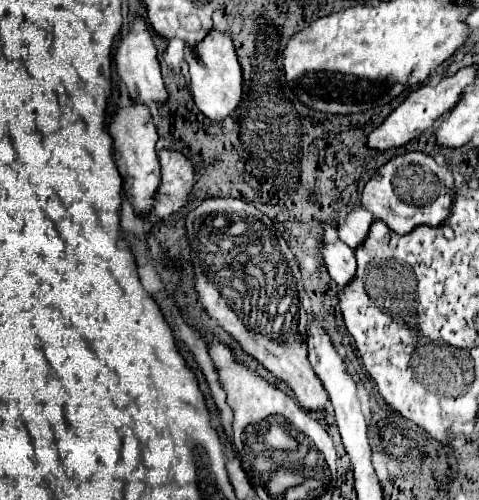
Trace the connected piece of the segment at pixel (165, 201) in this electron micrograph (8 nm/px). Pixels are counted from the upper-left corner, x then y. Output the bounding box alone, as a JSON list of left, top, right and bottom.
[152,150,196,218]

